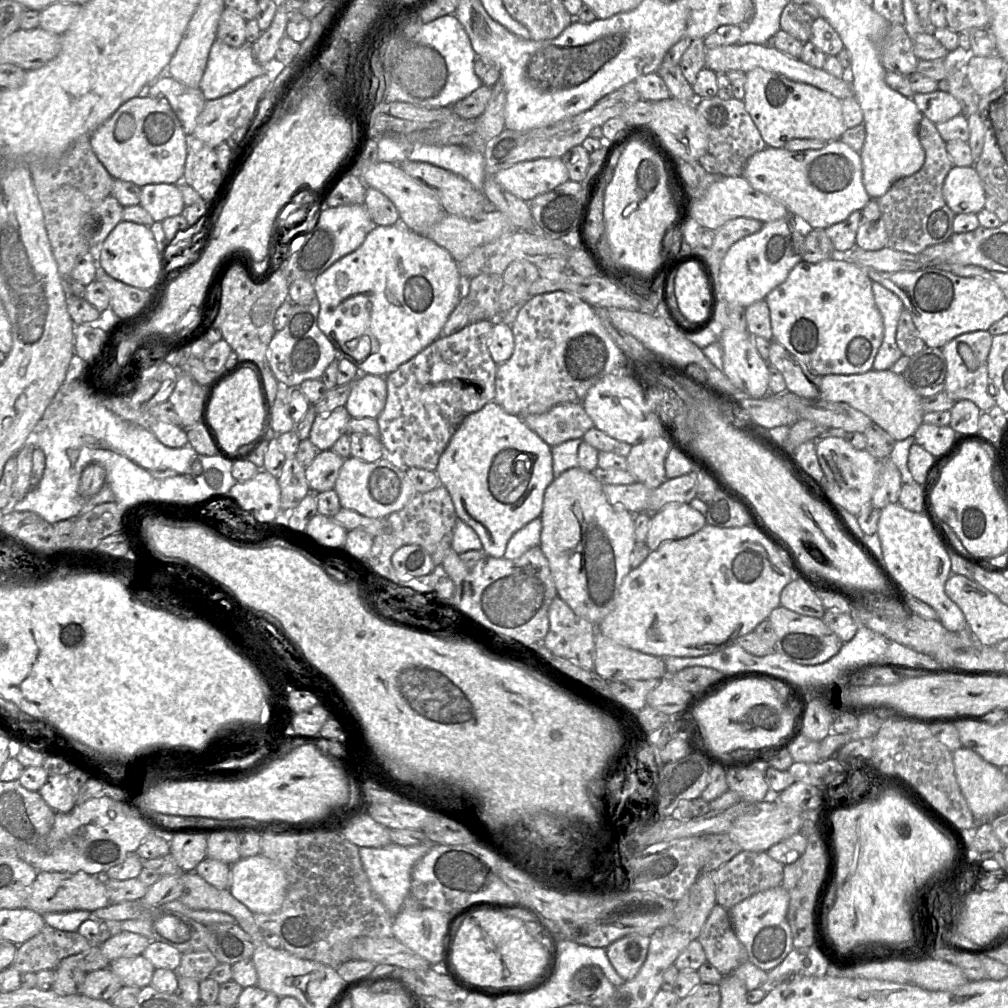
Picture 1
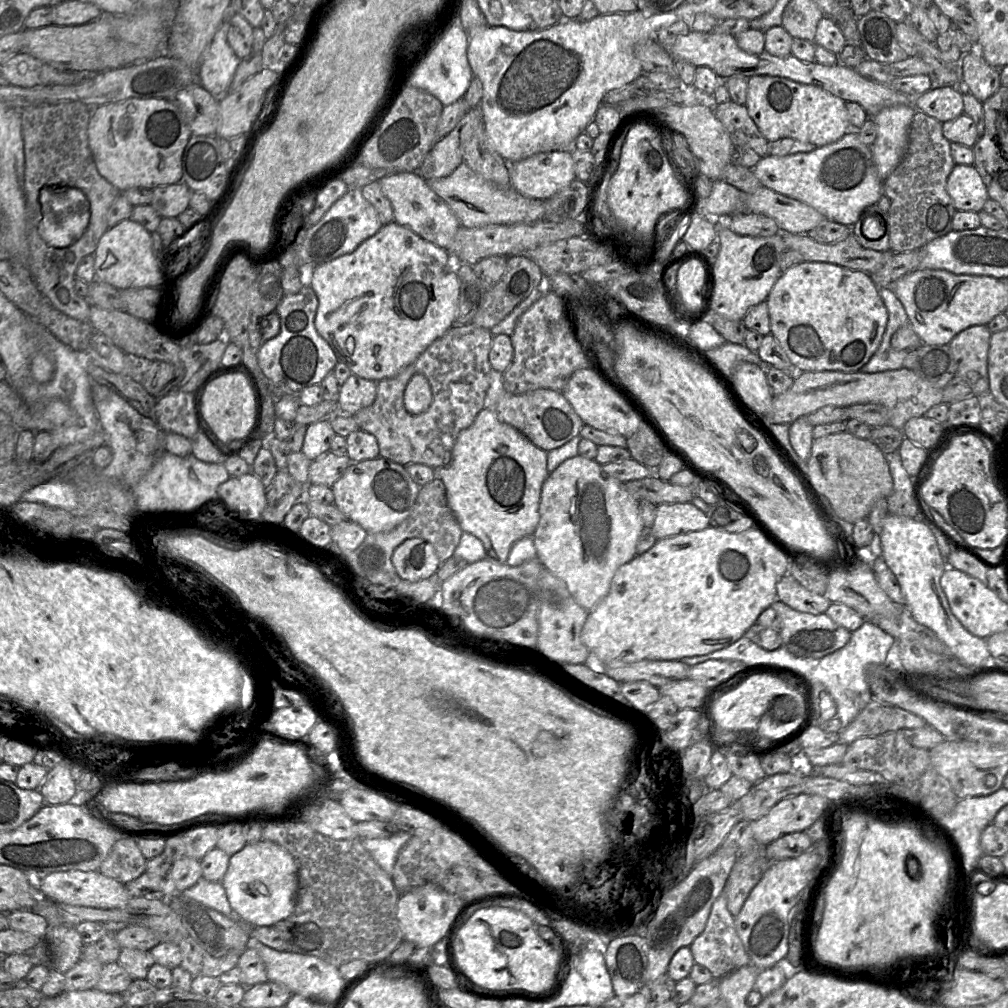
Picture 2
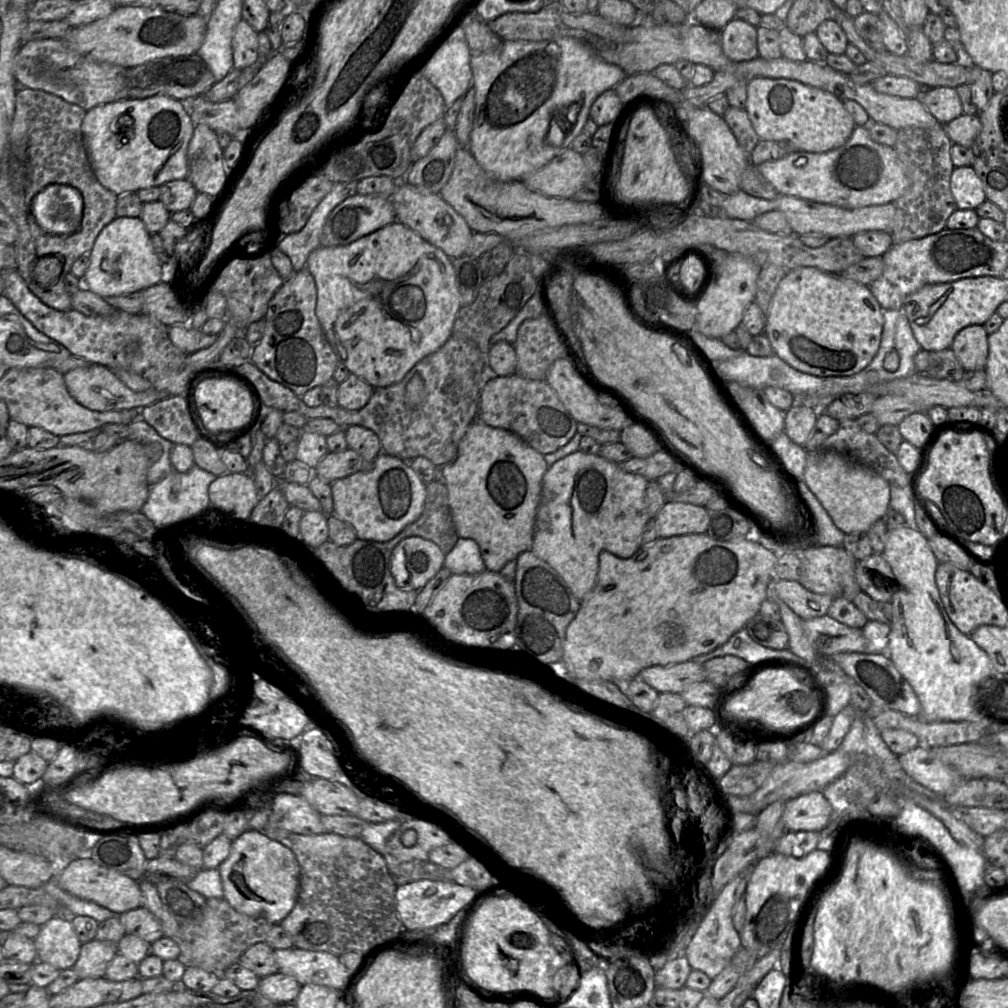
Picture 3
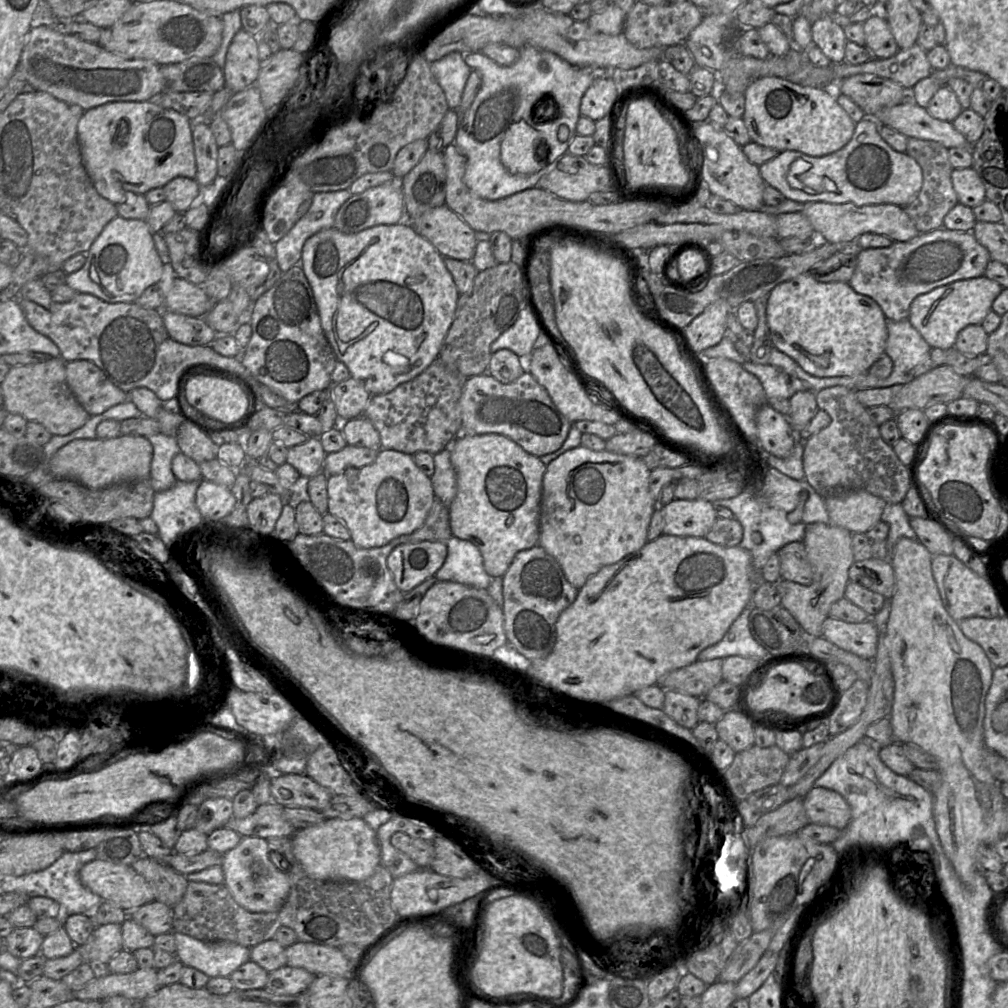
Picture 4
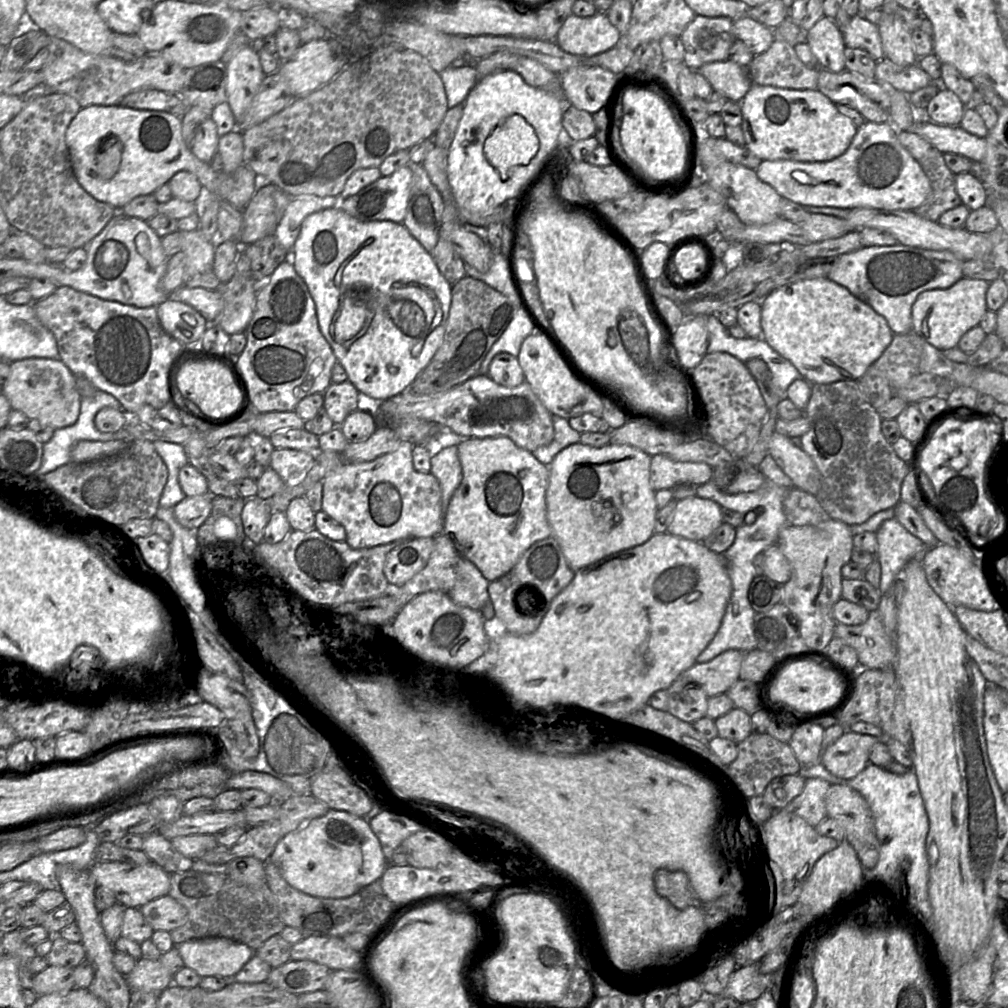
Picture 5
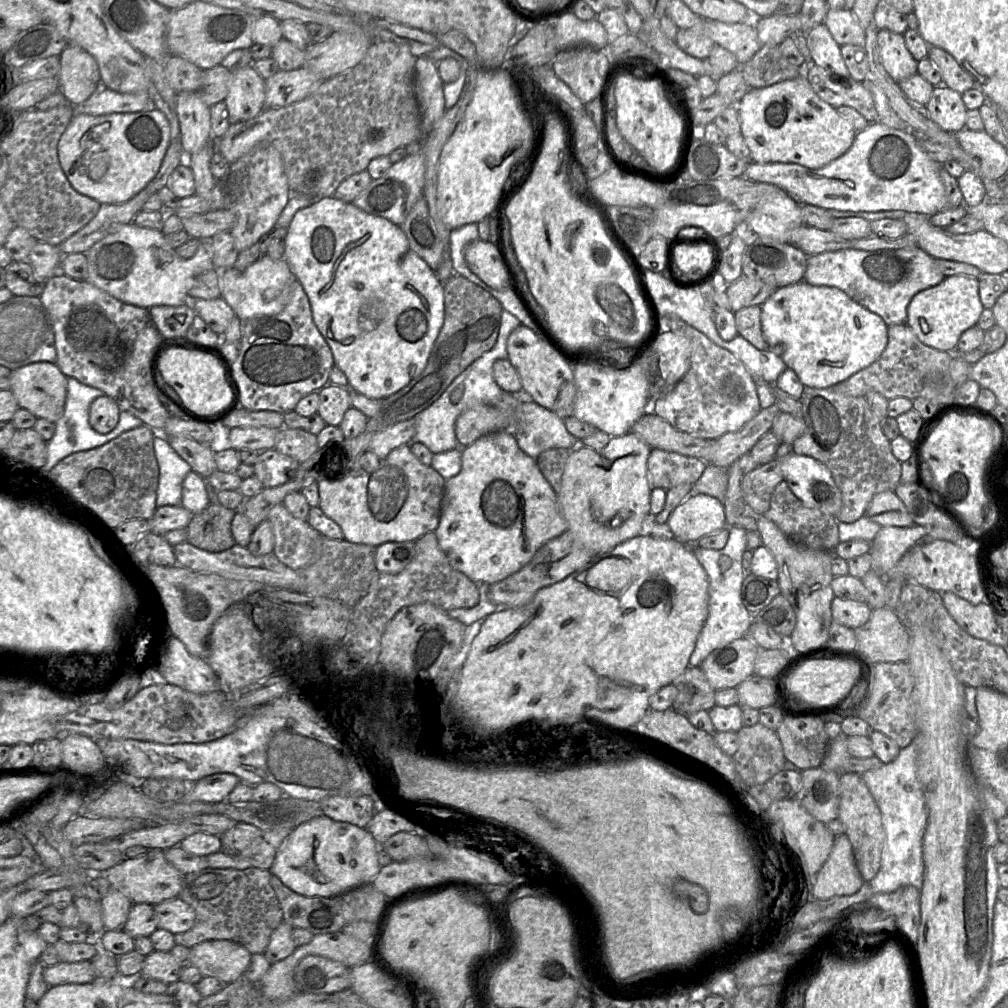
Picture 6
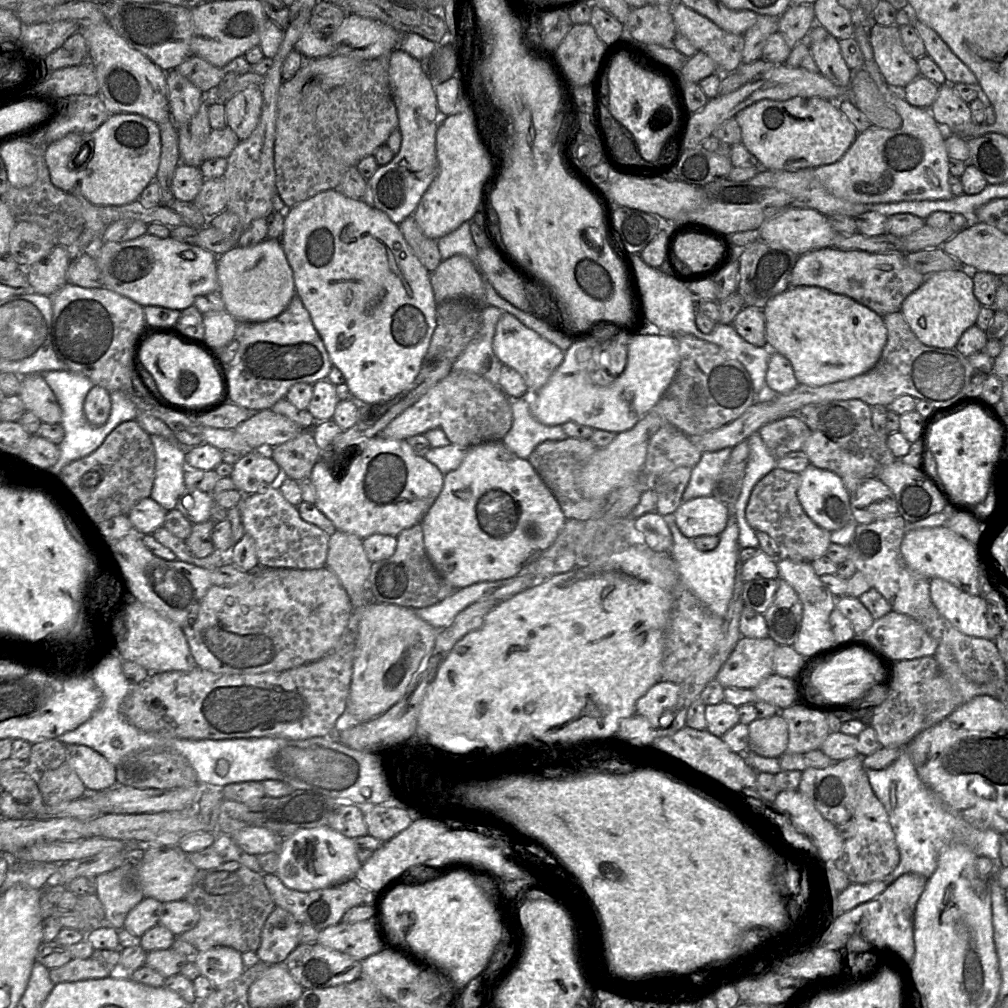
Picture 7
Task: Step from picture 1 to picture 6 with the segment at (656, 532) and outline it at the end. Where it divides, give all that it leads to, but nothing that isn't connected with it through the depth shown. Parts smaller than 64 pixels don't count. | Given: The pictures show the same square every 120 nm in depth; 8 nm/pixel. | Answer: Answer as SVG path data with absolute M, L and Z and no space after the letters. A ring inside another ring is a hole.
M691 493L674 509L667 524L676 539L685 544L696 544L702 537L714 534L726 527L723 503L710 495Z

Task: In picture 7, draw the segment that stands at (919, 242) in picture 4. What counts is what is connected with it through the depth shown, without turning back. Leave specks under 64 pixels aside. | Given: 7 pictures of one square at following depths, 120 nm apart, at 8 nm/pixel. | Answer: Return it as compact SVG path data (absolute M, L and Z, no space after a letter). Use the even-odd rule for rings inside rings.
M834 247L822 248L799 256L791 275L790 287L817 286L833 293L851 297L869 307L882 317L901 310L904 299L919 288L927 278L926 275L910 267L905 260L906 253L871 253L861 250L840 250Z

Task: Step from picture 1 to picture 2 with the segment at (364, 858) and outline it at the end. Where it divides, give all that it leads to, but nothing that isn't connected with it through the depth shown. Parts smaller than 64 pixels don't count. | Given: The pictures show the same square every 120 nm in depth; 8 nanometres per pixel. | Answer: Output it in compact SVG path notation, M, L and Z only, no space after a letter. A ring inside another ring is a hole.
M398 831L388 838L363 838L361 842L378 865L392 877L398 853L411 836L406 831Z

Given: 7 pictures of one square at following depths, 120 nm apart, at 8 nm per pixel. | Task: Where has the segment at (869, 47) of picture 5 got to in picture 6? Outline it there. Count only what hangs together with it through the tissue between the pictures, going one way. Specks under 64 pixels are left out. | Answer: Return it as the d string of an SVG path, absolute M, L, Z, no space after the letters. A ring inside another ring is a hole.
M829 8L824 24L840 46L844 44L865 46L865 29L861 27L851 10Z

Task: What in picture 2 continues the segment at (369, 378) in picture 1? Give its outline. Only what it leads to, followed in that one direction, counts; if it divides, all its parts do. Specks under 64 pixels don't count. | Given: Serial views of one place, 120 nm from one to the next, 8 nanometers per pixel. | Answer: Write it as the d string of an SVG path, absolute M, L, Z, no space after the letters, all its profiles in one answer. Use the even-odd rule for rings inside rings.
M351 374L339 387L338 409L343 414L353 415L370 406L376 393L377 382Z

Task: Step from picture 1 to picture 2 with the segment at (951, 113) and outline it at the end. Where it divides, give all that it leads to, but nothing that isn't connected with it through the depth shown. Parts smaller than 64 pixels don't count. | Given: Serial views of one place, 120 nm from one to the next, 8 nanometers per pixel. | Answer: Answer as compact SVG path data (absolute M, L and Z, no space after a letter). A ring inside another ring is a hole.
M944 86L930 89L913 99L913 105L941 123L953 120L964 113L963 92L955 87Z

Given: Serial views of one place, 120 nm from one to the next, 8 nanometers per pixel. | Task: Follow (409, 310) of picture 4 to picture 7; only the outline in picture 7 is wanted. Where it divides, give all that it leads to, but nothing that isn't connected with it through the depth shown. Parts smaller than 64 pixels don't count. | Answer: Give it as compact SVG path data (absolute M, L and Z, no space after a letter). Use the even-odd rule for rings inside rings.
M338 189L327 190L292 207L284 221L280 240L287 261L293 271L296 295L301 298L311 322L320 336L334 367L345 377L345 384L359 404L387 401L406 390L416 379L436 328L437 303L430 282L430 273L413 254L397 224L386 213L373 208L364 200L351 199Z

